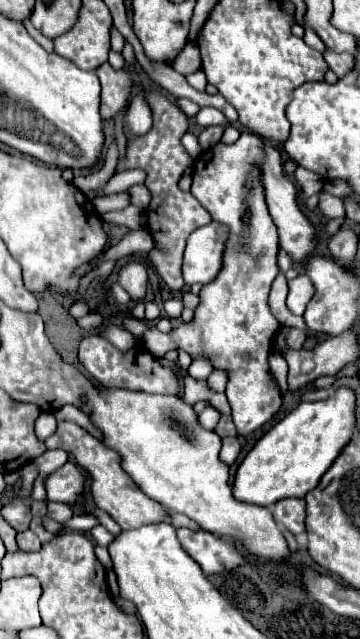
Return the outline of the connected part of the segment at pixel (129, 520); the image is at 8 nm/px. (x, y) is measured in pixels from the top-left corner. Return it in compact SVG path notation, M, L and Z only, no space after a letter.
M61 421L57 431L49 439L45 439L45 445L47 445L47 449L65 449L67 453L71 453L75 463L91 475L91 495L93 495L97 507L107 511L119 523L119 527L123 531L137 529L137 527L149 525L149 523L161 523L169 517L169 511L161 503L147 497L139 489L139 485L121 469L121 455L117 455L117 451L105 447L101 441L97 441L93 435L89 435L77 423Z

